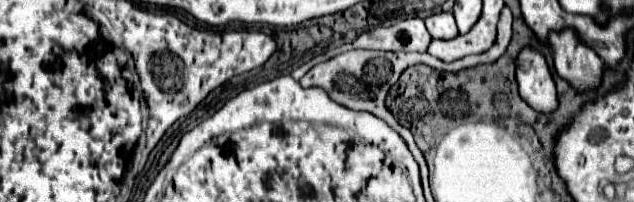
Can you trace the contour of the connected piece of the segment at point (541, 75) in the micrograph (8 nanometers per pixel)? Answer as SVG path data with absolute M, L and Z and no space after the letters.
M525 47L517 57L517 83L521 99L537 113L549 115L557 111L559 99L545 57Z

